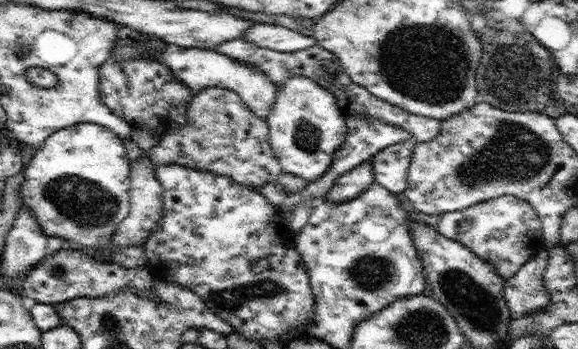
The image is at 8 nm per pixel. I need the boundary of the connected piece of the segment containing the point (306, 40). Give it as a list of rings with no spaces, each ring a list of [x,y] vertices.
[[[254,23],[243,36],[244,40],[262,48],[270,48],[280,52],[296,52],[310,48],[316,44],[310,33],[294,31],[281,25]]]

